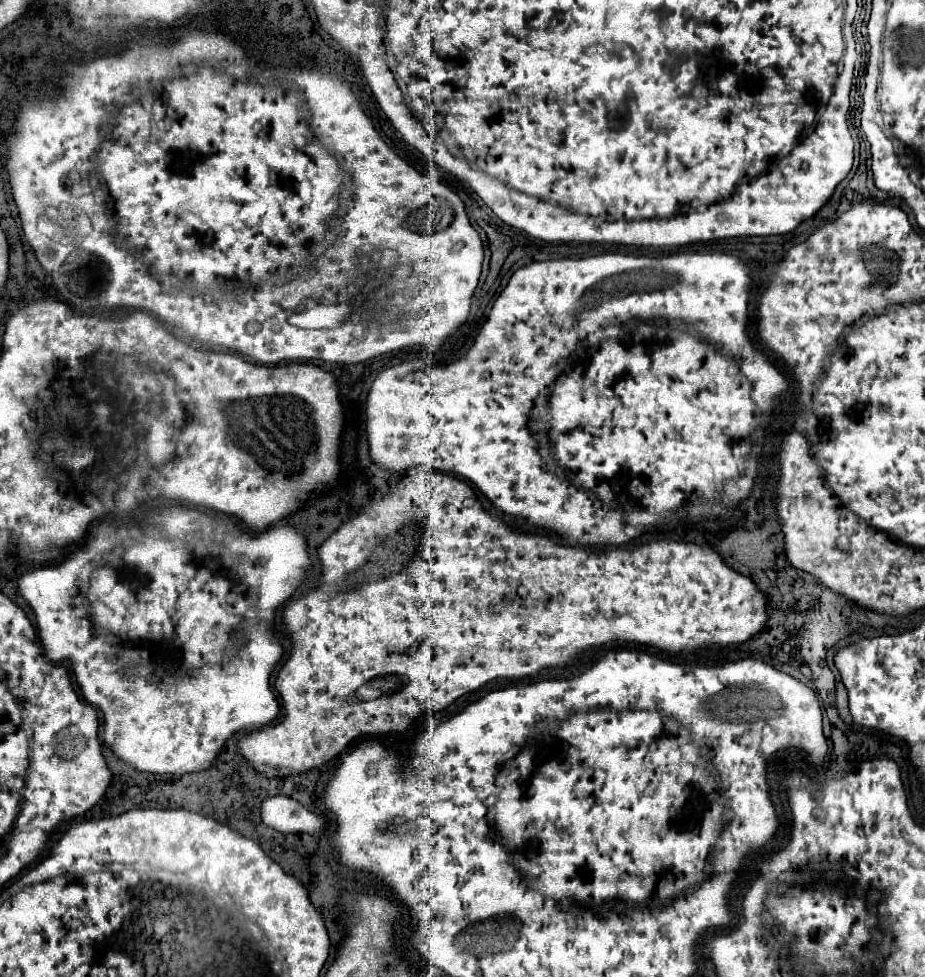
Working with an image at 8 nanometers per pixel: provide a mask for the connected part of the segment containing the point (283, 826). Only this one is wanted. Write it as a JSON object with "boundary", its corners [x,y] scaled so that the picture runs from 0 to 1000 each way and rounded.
{"boundary":[[[307,814],[290,816],[283,822],[283,840],[290,846],[308,853],[342,854],[350,849],[350,842],[344,834],[335,832],[322,820]]]}

